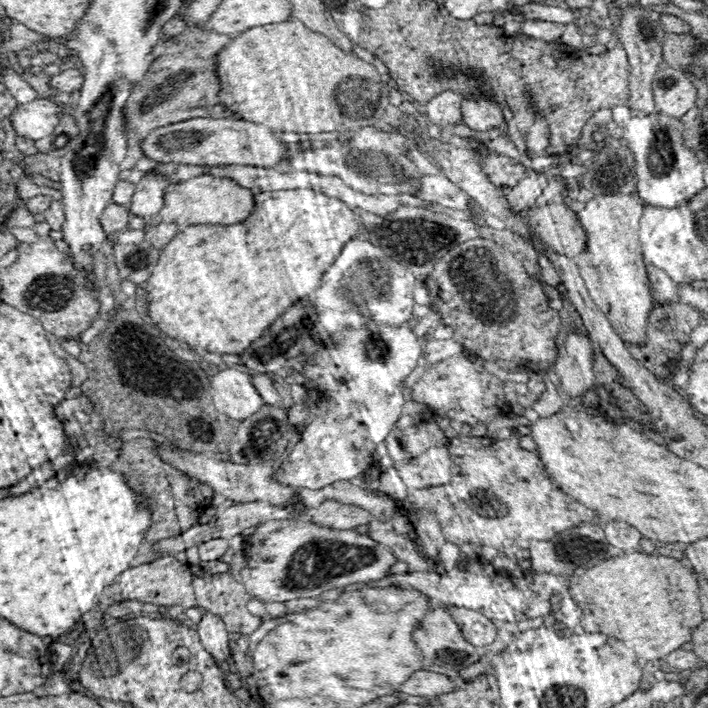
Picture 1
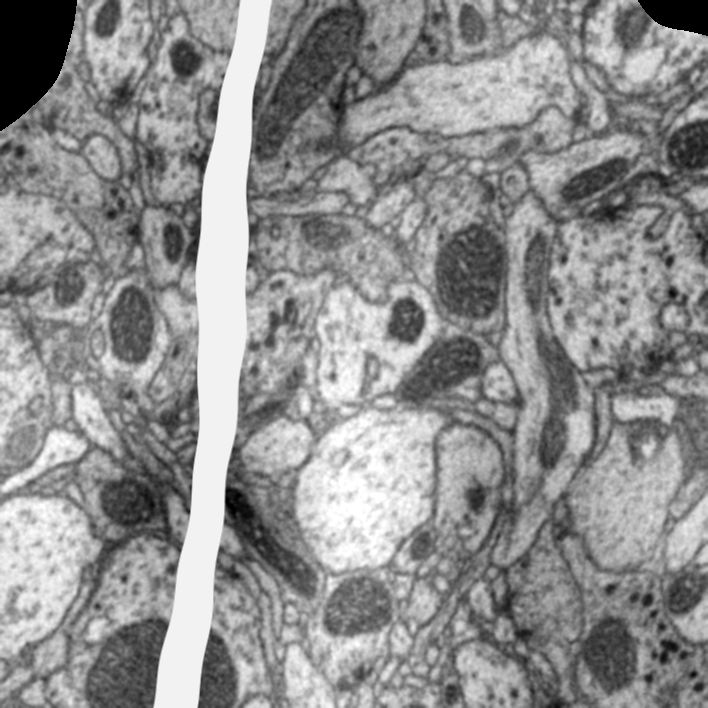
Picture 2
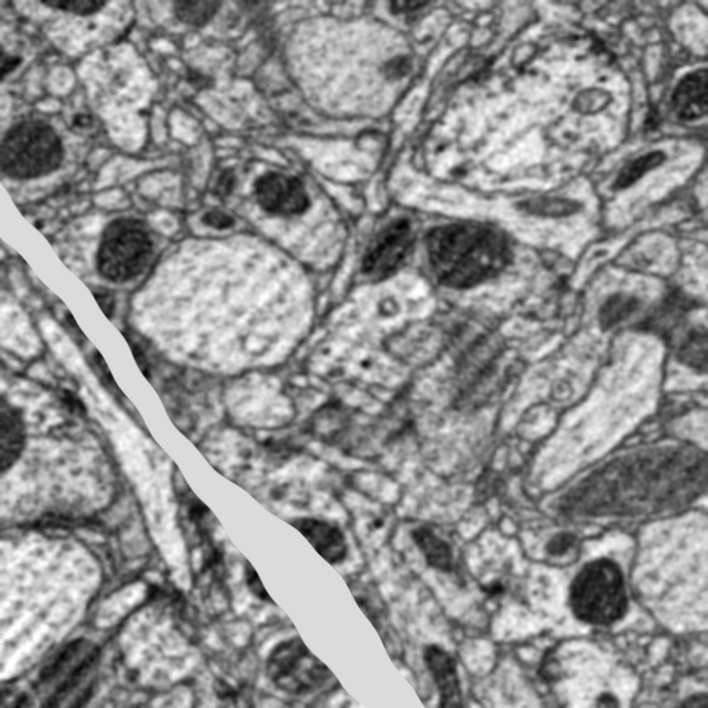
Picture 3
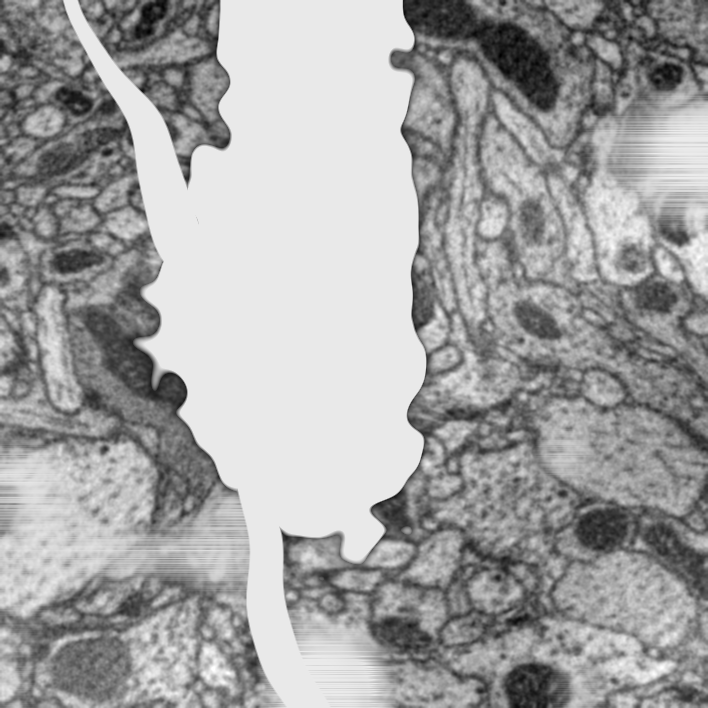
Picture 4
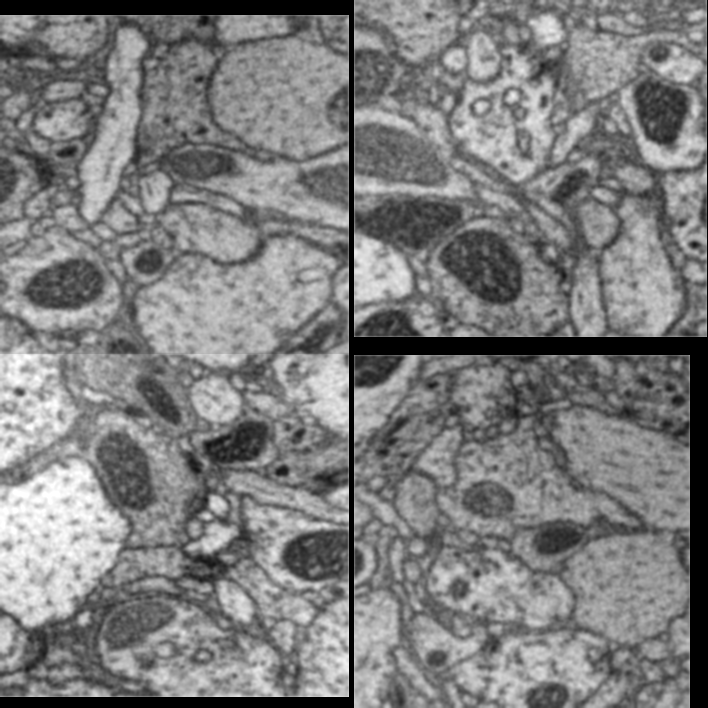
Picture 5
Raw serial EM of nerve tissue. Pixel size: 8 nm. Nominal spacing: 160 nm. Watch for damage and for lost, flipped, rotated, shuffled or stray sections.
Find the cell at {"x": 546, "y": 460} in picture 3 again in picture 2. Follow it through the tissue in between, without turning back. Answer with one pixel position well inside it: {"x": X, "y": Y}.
{"x": 481, "y": 95}

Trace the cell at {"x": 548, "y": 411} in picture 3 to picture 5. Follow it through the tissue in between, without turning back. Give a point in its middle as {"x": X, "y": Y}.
{"x": 484, "y": 393}

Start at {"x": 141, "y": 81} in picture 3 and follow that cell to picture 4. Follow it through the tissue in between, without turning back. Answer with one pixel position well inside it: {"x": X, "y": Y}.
{"x": 45, "y": 122}

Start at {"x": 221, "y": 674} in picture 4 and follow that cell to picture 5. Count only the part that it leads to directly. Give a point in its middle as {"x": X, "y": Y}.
{"x": 238, "y": 607}

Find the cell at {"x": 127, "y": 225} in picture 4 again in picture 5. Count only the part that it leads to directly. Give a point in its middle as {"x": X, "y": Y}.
{"x": 155, "y": 192}

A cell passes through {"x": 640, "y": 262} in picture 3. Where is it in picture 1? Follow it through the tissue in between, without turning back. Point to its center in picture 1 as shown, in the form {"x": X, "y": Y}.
{"x": 559, "y": 225}

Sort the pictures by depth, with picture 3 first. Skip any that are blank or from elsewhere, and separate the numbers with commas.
3, 2, 5, 1, 4

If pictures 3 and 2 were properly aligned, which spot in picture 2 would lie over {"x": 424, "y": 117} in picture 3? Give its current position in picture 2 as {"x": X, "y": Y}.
{"x": 610, "y": 387}

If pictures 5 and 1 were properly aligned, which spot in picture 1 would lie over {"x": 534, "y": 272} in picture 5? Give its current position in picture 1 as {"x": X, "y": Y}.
{"x": 524, "y": 287}

